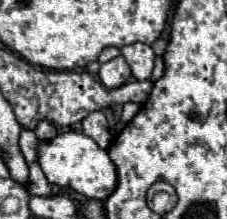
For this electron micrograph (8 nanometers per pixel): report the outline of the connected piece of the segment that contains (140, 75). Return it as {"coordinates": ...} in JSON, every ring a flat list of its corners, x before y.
{"coordinates":[[142,42,122,48,122,56,130,64,130,70,136,80,150,80,154,68,154,50]]}

